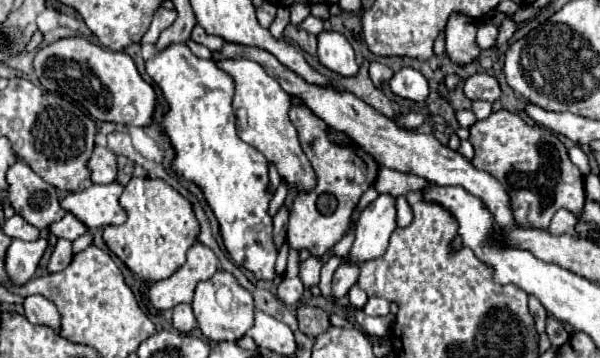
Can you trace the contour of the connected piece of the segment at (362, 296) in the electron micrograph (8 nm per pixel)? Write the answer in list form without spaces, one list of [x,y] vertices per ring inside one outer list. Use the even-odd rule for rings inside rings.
[[[354,285],[354,287],[348,291],[348,299],[350,299],[350,305],[352,305],[354,309],[362,309],[362,307],[364,307],[364,303],[368,301],[366,293],[364,293],[358,285]]]

